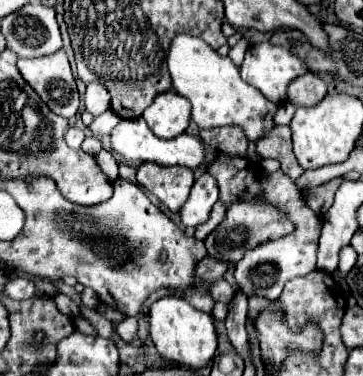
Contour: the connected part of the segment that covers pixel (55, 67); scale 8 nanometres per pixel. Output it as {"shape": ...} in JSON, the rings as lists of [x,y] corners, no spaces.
{"shape":[[[65,50],[41,58],[23,58],[17,66],[23,78],[55,114],[61,114],[63,118],[75,116],[79,94]]]}

